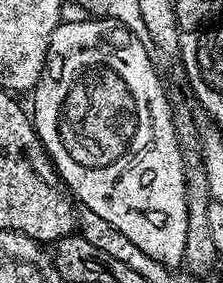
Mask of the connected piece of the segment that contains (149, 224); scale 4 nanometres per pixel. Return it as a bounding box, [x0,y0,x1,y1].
[31,18,189,265]

